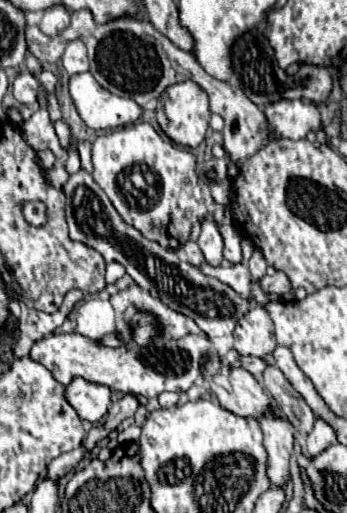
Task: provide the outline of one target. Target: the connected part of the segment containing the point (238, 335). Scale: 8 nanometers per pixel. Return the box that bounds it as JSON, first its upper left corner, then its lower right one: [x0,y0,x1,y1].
[235,307,277,357]

